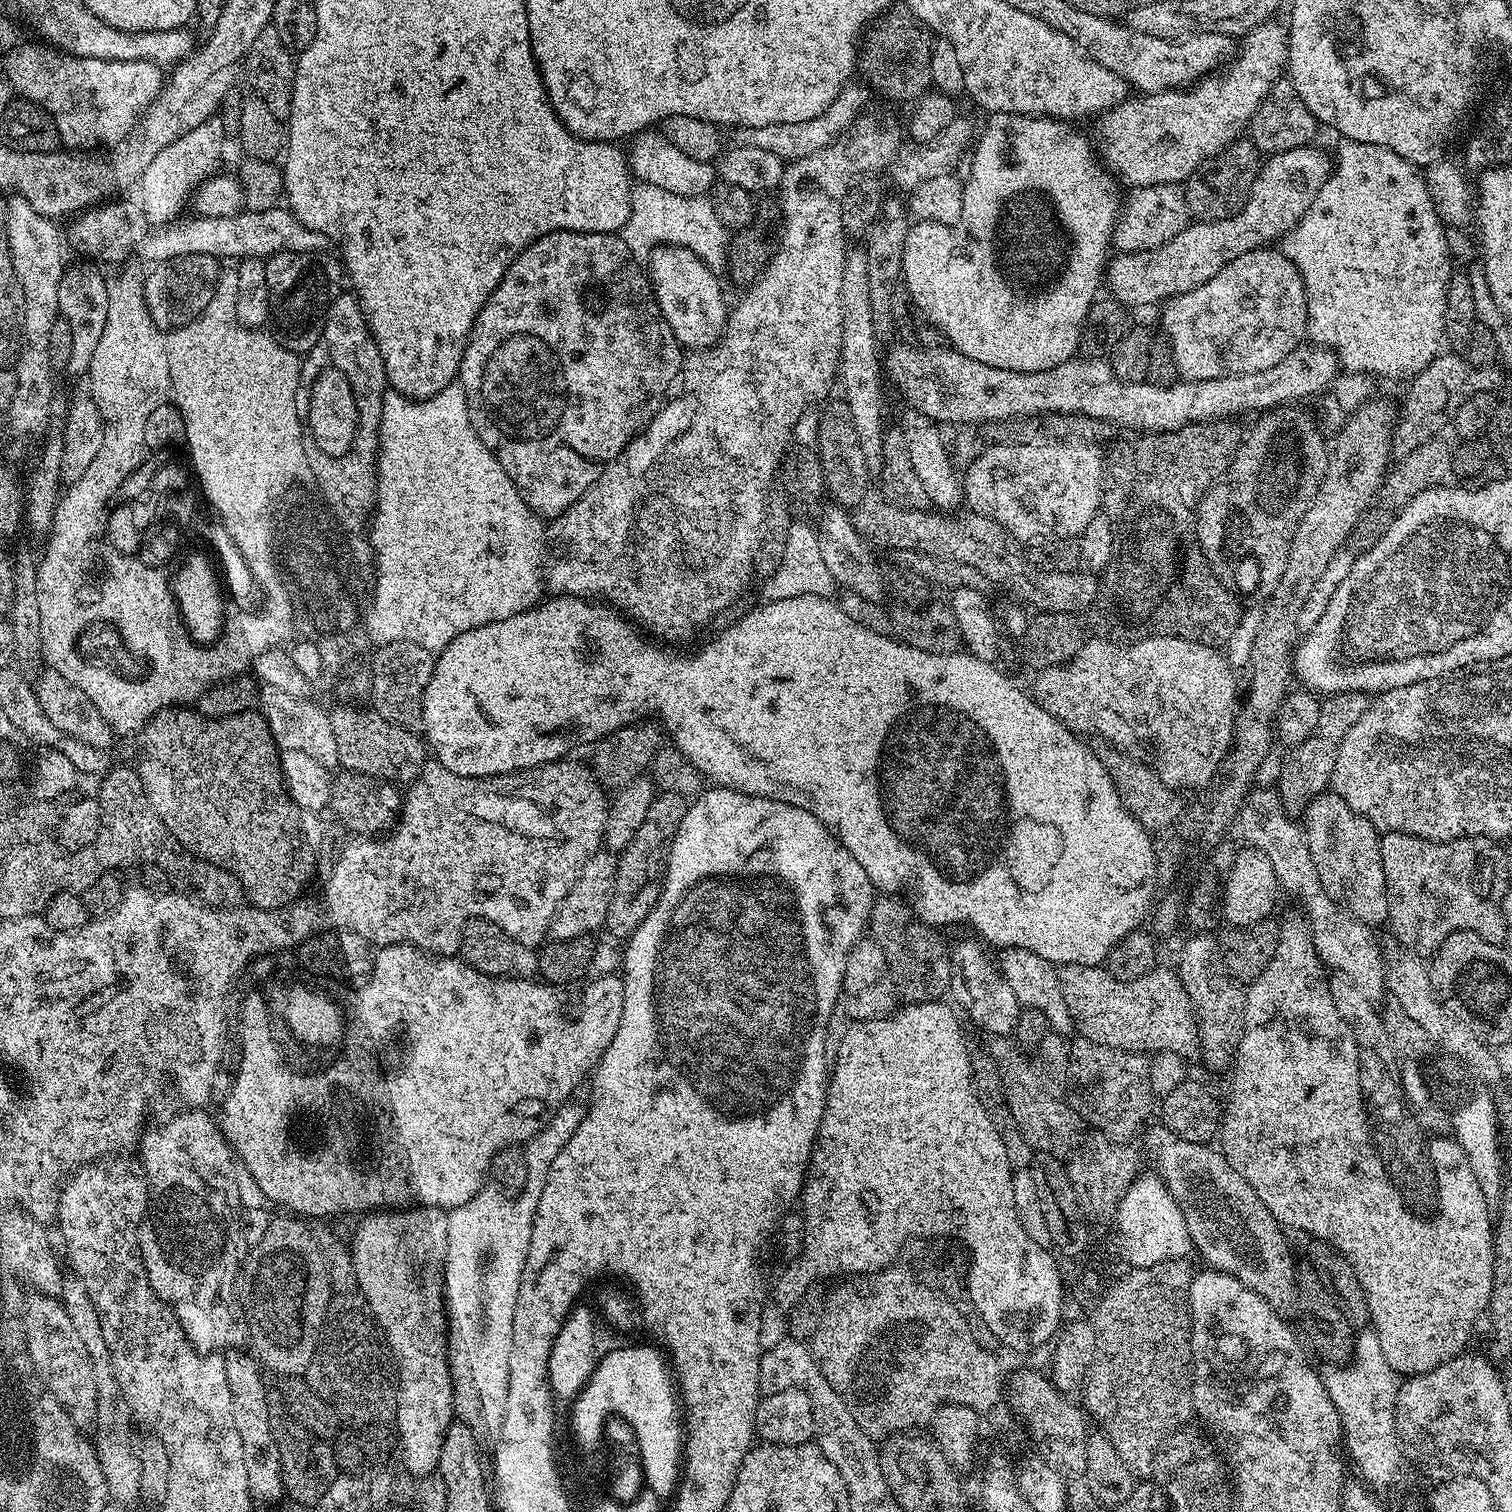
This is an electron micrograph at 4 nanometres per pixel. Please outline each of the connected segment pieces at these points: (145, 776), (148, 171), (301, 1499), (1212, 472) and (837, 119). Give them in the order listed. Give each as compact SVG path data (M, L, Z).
M173 706L165 711L157 712L139 733L140 739L140 764L138 771L142 778L142 786L146 790L146 798L150 806L162 818L162 822L186 846L195 856L200 856L206 862L214 866L222 866L222 870L230 870L238 882L242 882L242 890L245 897L258 908L284 908L287 904L301 899L305 895L304 887L312 880L316 872L316 859L320 856L320 843L324 840L324 832L320 829L321 817L315 812L298 806L290 798L288 788L284 785L284 775L280 769L280 752L277 749L274 738L270 734L270 726L266 718L258 710L249 710L230 714L229 716L206 716L199 710L193 710L188 706Z
M218 114L209 117L200 126L184 133L163 148L144 169L138 181L138 203L147 225L160 227L179 219L187 198L189 201L199 183L219 169L217 166L226 140L226 126L221 118Z
M280 1410L272 1412L270 1430L278 1446L284 1496L293 1505L315 1504L338 1475L331 1443L327 1439L311 1436L305 1428L295 1424L291 1416Z
M1239 423L1234 426L1208 426L1187 424L1169 432L1150 432L1139 437L1140 445L1134 449L1138 479L1134 485L1134 495L1130 504L1164 504L1166 512L1172 512L1174 522L1198 522L1200 506L1184 506L1184 500L1204 501L1204 496L1217 480L1223 477L1236 456L1234 448L1240 448L1238 433L1242 431Z
M849 83L847 88L842 89L838 98L834 98L834 102L830 102L830 106L822 114L818 114L818 118L810 118L810 122L742 128L738 132L739 143L746 146L758 146L758 150L770 150L770 154L778 154L778 158L782 158L785 162L806 158L810 154L818 154L818 150L830 146L856 121L857 116L865 111L867 104L864 103L867 102L869 93L859 83L857 84Z

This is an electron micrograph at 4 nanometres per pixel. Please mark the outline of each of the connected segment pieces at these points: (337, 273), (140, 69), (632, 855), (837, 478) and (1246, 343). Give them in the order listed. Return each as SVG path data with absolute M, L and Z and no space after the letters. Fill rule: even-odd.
M279 252L267 257L265 272L266 285L269 286L269 302L271 304L271 319L276 322L275 331L278 333L280 343L287 346L291 352L306 354L318 342L324 329L326 314L330 310L332 300L338 298L345 283L346 272L341 261L335 255L328 256L323 252Z
M17 43L3 57L3 75L7 77L13 89L23 99L32 100L45 108L48 117L54 122L59 143L68 150L92 150L95 144L112 146L116 141L127 137L135 127L166 81L166 72L153 60L107 60L106 58L84 58L69 56L51 46L45 52L32 44Z
M661 791L653 800L642 826L638 826L638 834L634 834L623 852L619 853L616 861L616 881L606 910L604 928L623 942L634 934L634 930L638 930L638 926L642 926L646 914L650 914L650 910L658 902L662 873L666 868L666 849L676 836L685 807L685 797L678 793Z
M837 398L823 412L818 424L816 451L822 464L825 487L829 495L833 495L845 509L854 510L861 507L867 499L865 496L870 486L872 470L860 444L852 412L843 399Z
M1269 246L1250 250L1250 254L1242 254L1242 258L1234 258L1210 282L1198 286L1181 296L1173 296L1171 300L1163 305L1160 320L1164 323L1164 332L1168 335L1170 351L1173 355L1179 375L1185 380L1209 380L1210 378L1222 378L1223 376L1233 376L1234 374L1250 374L1254 370L1266 370L1269 366L1274 366L1277 362L1282 362L1286 354L1290 354L1301 344L1305 343L1308 330L1308 307L1306 306L1306 290L1304 289L1304 279L1300 277L1300 271L1290 262L1290 258L1283 256L1275 247Z

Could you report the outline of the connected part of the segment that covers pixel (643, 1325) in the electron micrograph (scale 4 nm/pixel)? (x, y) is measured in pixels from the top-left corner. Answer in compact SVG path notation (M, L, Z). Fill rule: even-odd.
M603 1268L601 1272L592 1272L584 1284L580 1284L576 1296L568 1300L571 1308L564 1308L564 1320L569 1318L572 1309L577 1307L588 1312L594 1330L609 1340L609 1345L619 1351L625 1351L635 1344L645 1344L648 1348L666 1346L668 1340L652 1328L652 1320L648 1320L648 1312L644 1304L644 1296L640 1296L640 1288L636 1288L636 1280L628 1276L628 1272L612 1272L612 1268ZM650 1340L650 1342L646 1342Z

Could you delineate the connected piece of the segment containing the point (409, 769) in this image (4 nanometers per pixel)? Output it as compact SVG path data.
M340 702L335 705L336 709L331 709L328 712L328 717L330 718L330 727L334 729L334 739L338 742L338 754L340 755L340 763L339 767L346 772L361 772L362 774L366 774L367 776L374 776L378 780L386 780L389 782L395 782L400 786L408 786L411 785L412 781L417 780L420 777L420 771L424 768L426 763L426 757L424 757L424 752L426 756L426 744L423 739L413 729L411 728L403 728L402 726L398 726L397 724L391 724L389 720L386 718L382 718L382 714L378 714L371 707L368 708L360 708L364 706L357 706L352 702Z

